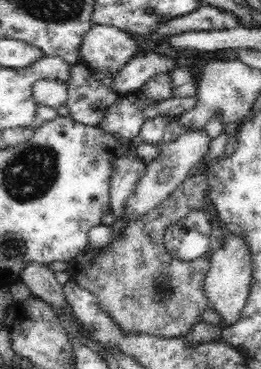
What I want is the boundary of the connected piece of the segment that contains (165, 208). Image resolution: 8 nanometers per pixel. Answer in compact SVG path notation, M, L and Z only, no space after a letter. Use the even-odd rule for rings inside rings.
M203 170L194 171L189 178L179 184L177 191L173 192L159 207L153 208L147 212L145 217L139 221L132 222L129 226L123 227L120 232L121 236L116 237L109 244L107 250L97 254L89 262L89 268L77 270L74 274L74 280L81 288L89 290L99 299L99 307L105 313L111 316L115 324L119 325L126 334L147 334L149 336L161 336L162 338L181 338L186 337L191 328L197 321L201 321L201 315L205 308L208 307L207 295L203 289L203 282L210 266L212 250L221 246L222 240L229 234L229 231L220 224L212 205L208 200L207 179ZM189 210L207 210L206 214L213 218L213 243L212 248L207 250L203 256L195 260L179 260L173 258L163 241L165 228L175 224L182 215L187 214Z

